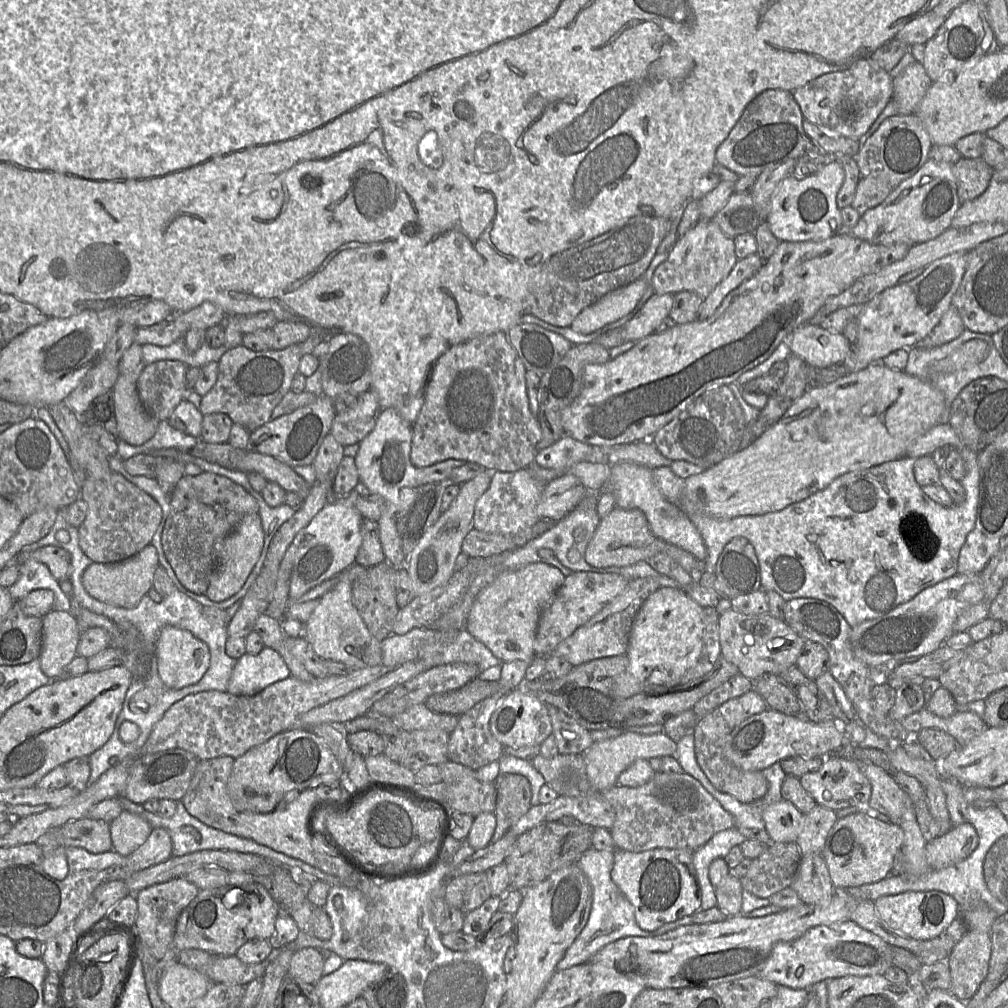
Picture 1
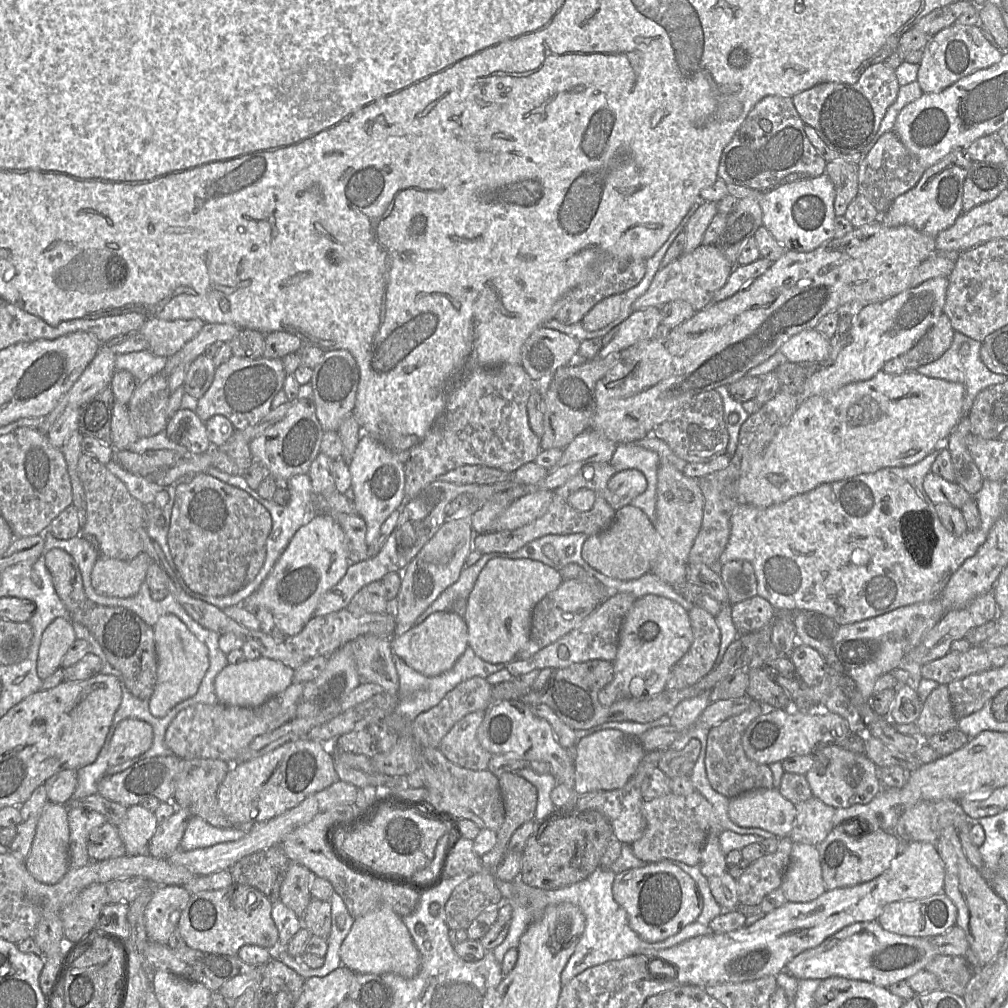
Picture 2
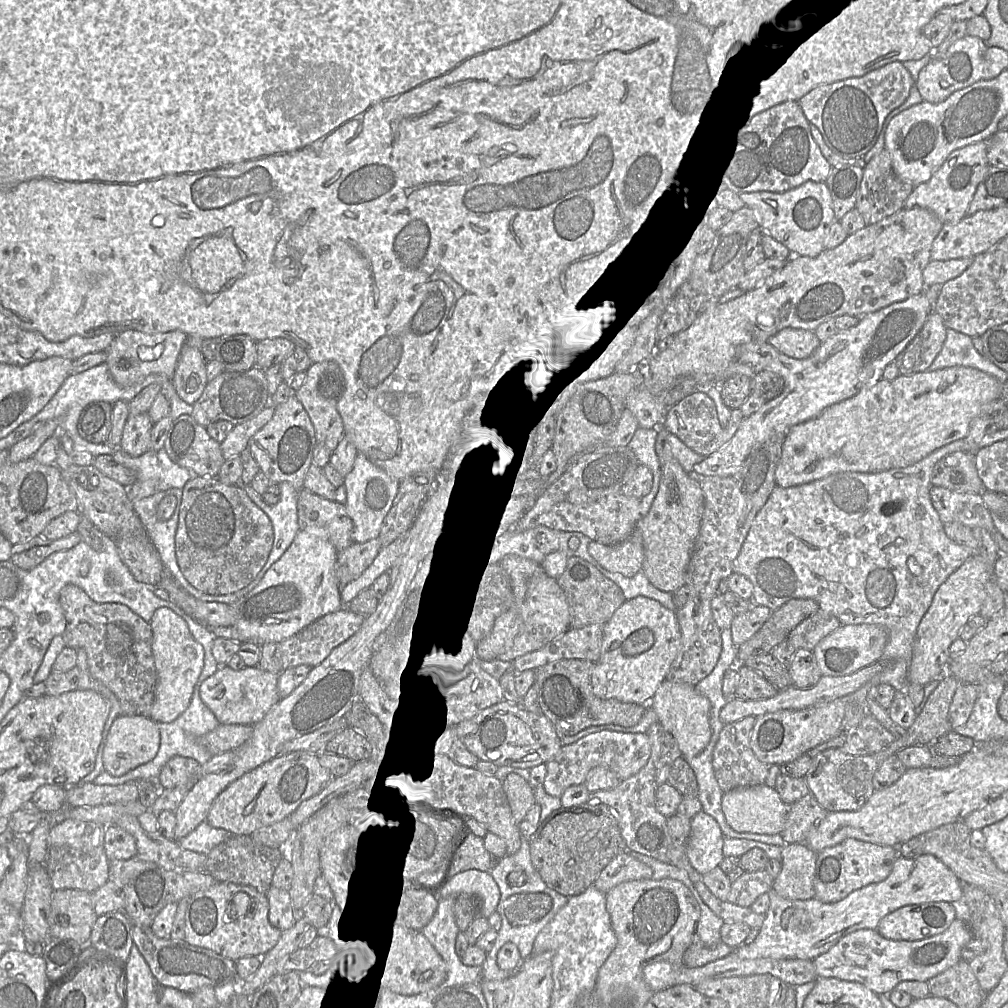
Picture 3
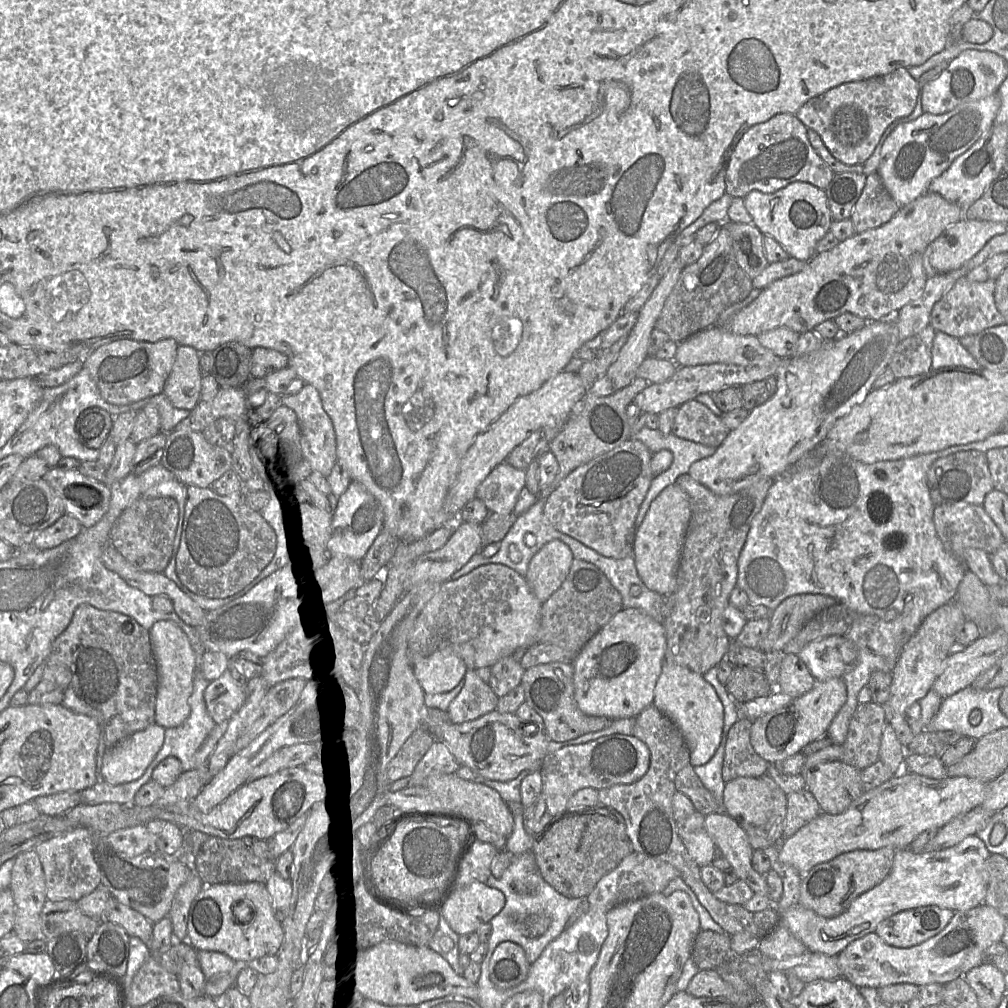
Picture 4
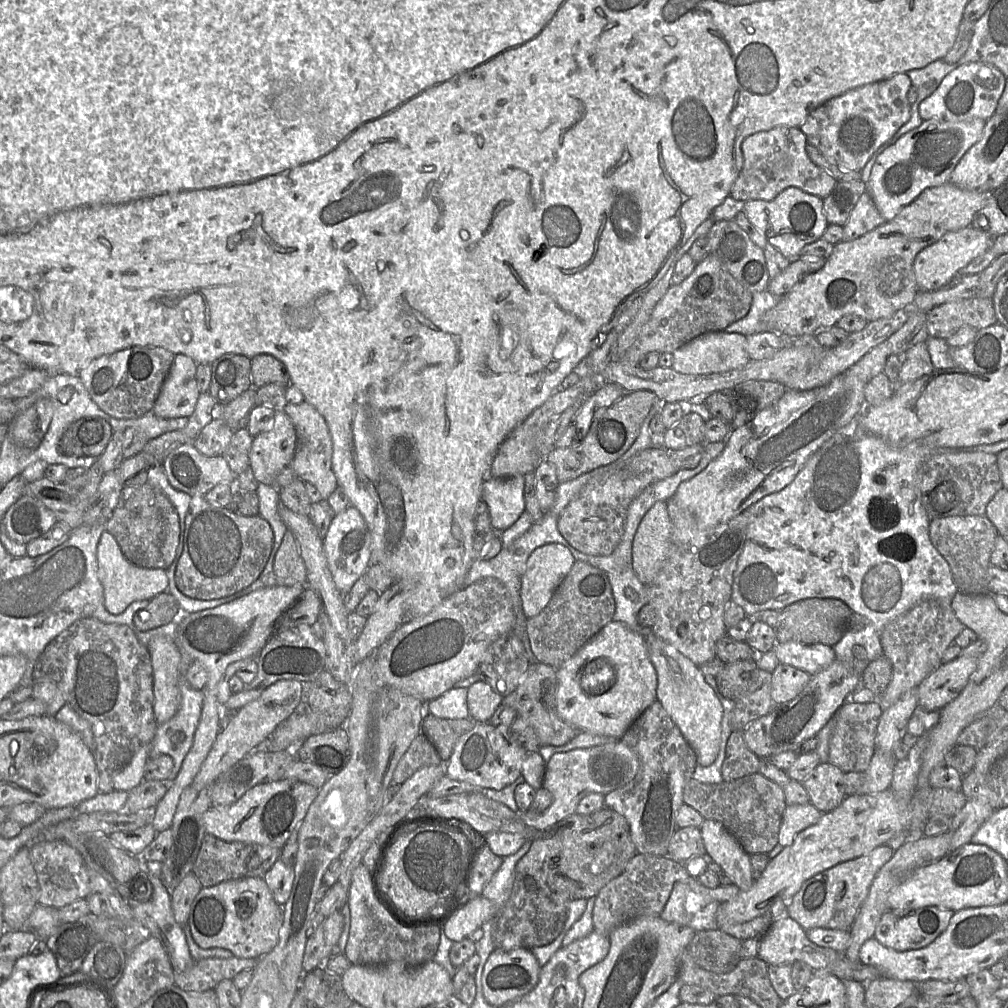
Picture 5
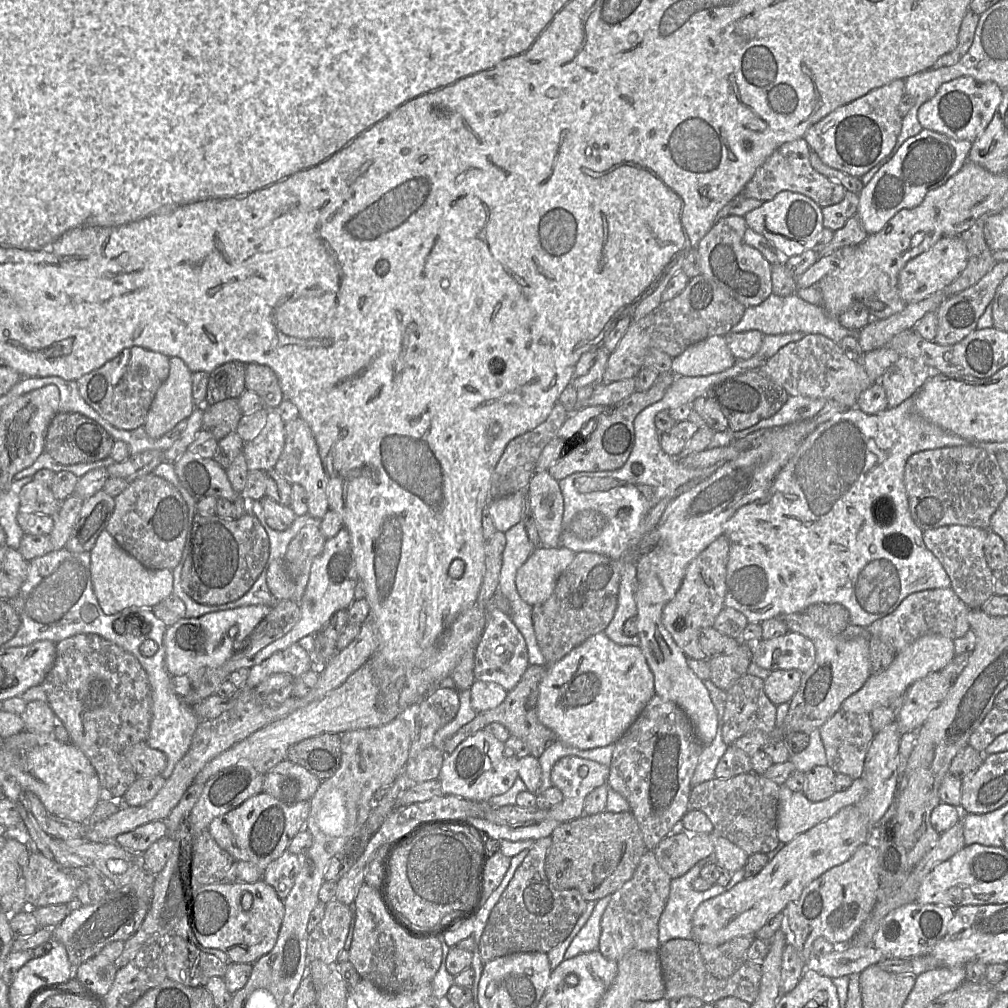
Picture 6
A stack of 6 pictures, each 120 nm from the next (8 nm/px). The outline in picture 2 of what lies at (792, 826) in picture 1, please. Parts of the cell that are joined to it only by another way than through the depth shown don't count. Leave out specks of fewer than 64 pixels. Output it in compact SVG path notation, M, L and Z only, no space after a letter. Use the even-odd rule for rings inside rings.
M753 790L730 799L729 818L744 828L760 828L774 834L778 839L789 838L796 819L796 806L784 798L779 790Z

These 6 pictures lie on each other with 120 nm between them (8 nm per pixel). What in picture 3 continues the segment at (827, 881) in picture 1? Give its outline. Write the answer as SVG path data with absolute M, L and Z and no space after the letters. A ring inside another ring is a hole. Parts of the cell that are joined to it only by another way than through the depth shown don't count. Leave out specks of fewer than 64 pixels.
M806 843L785 844L782 847L781 871L773 889L789 900L808 900L815 897L814 875L817 853Z

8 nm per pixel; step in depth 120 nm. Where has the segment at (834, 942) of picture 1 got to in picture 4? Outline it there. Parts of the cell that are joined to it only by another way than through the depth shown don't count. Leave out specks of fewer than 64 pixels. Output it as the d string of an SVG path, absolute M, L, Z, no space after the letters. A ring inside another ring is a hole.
M980 904L970 910L957 911L937 935L909 948L887 944L876 932L851 942L838 955L842 977L856 987L879 989L885 986L910 983L923 986L946 984L982 963L983 952L992 944L1001 942L1007 919L996 909Z

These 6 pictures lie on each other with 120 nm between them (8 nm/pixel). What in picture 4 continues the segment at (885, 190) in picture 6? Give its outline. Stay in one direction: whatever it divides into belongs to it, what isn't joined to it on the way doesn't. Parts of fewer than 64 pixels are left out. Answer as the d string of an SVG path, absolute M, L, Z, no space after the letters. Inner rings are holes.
M996 93L963 103L953 110L934 115L923 113L917 119L899 124L883 143L877 168L882 183L901 207L924 194L933 179L967 151L994 125L1001 99Z

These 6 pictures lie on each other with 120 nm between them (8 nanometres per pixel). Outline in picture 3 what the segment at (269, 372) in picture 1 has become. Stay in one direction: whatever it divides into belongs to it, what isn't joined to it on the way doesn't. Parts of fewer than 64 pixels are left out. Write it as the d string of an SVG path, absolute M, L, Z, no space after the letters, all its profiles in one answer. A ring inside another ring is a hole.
M254 366L243 372L225 371L208 382L200 398L193 404L191 415L204 427L219 420L238 425L254 418L268 407L270 398L264 369Z

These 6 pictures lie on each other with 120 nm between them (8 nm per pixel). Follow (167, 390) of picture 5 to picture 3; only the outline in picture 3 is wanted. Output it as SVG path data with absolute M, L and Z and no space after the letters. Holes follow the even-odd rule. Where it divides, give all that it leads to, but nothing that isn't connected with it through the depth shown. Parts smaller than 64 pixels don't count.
M184 344L172 378L179 397L193 405L208 384L206 362L200 349Z

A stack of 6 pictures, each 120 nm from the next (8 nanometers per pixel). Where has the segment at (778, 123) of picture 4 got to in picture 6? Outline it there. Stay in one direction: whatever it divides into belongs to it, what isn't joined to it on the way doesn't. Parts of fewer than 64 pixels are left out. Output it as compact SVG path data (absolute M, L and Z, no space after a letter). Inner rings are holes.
M804 138L784 143L756 170L740 194L746 199L765 202L772 200L782 191L791 191L811 198L821 208L841 202L847 190L839 182L830 180L812 167L810 152L811 149Z

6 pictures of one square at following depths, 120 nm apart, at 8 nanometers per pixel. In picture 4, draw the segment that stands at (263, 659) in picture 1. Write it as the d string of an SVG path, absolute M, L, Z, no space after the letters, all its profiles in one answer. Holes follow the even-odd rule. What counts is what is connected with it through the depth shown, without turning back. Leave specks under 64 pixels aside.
M227 668L217 679L210 681L204 691L204 701L209 715L219 724L244 704L246 686L232 678Z

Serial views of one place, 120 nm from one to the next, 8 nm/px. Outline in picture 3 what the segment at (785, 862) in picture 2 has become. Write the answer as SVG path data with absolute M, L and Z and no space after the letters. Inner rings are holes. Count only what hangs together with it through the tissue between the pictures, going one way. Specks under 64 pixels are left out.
M765 869L745 872L732 883L727 901L741 907L750 907L760 895L773 888L774 881Z

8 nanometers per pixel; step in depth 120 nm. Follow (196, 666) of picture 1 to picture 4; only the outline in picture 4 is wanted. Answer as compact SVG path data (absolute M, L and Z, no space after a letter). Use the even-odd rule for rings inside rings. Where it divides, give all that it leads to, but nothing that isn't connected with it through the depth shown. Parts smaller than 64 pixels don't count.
M159 620L149 629L152 653L157 668L155 723L164 728L175 727L190 713L188 699L193 689L195 655L186 634L173 621Z

